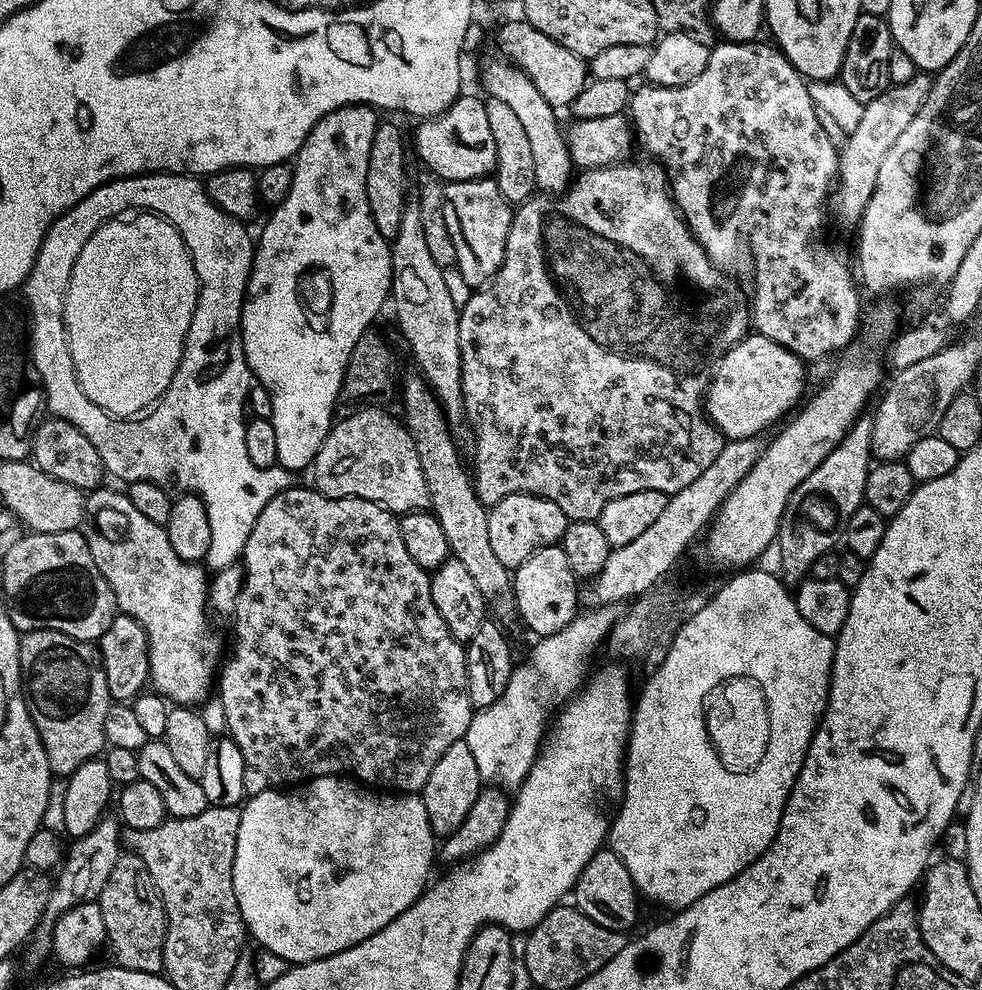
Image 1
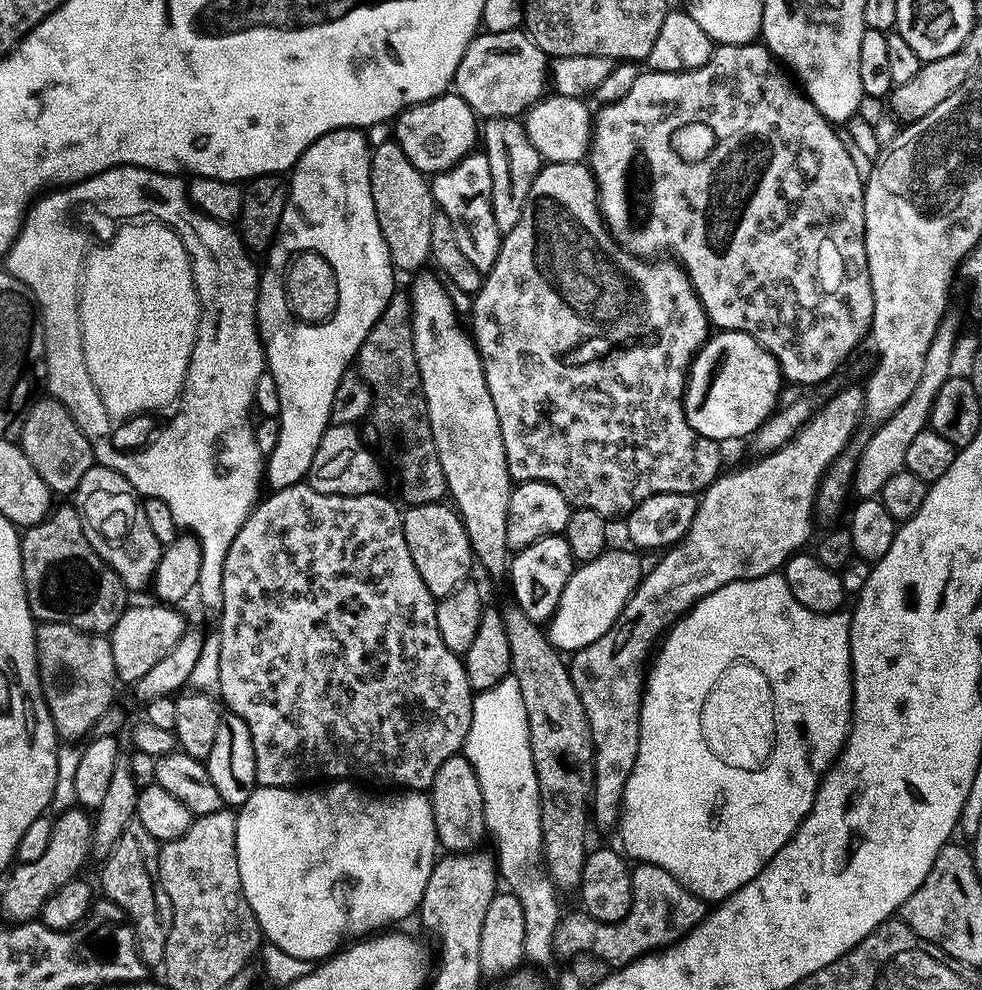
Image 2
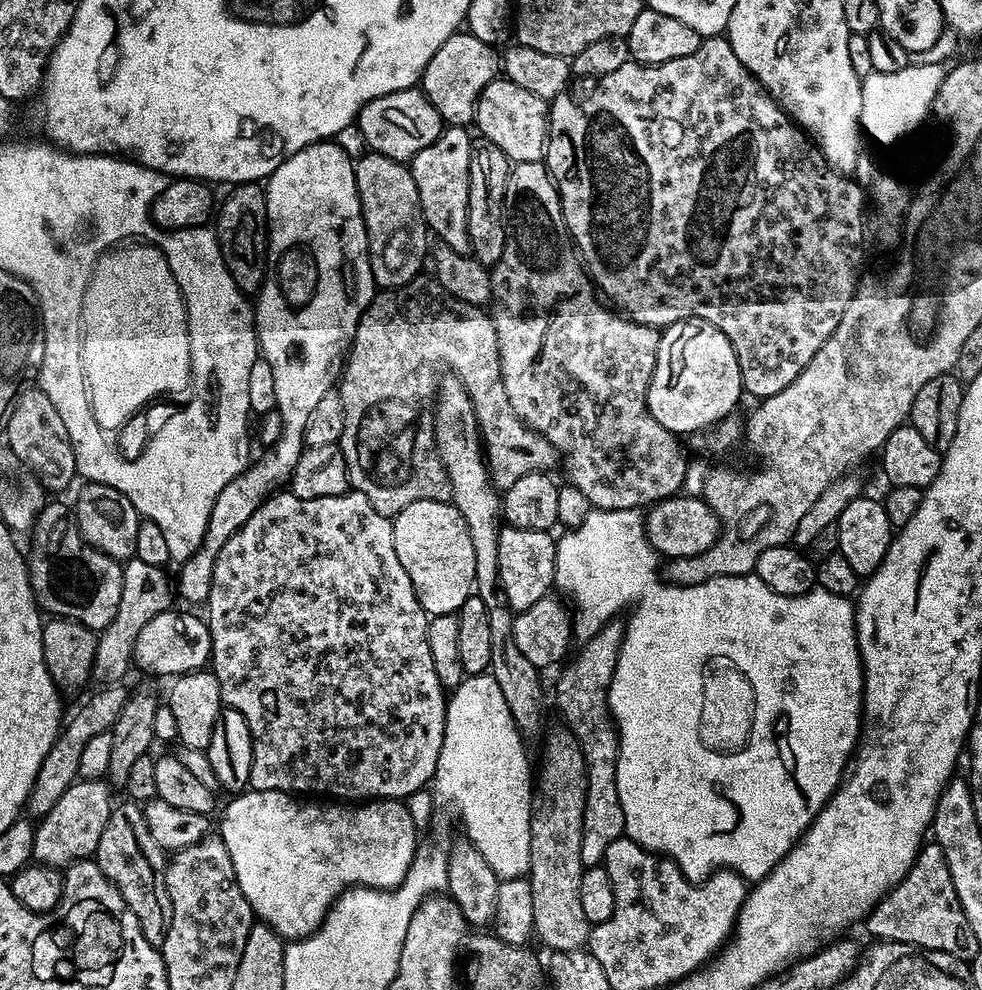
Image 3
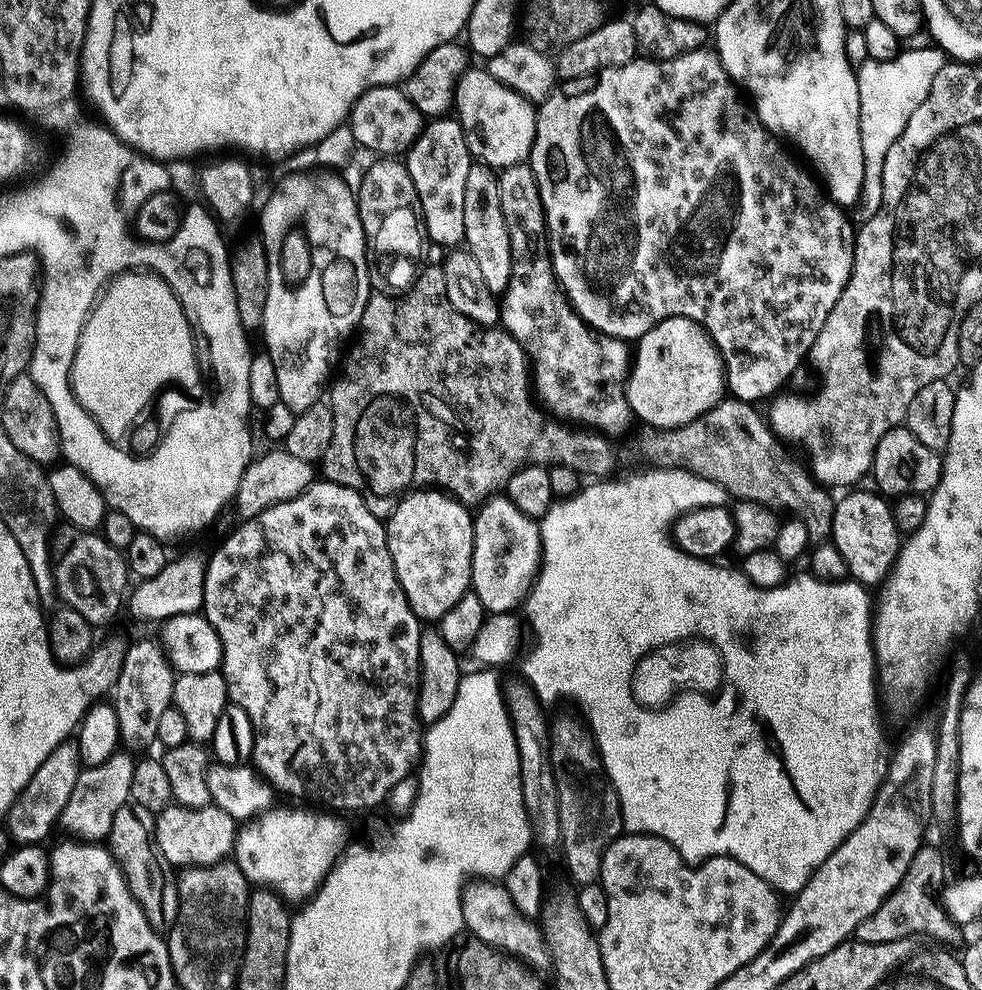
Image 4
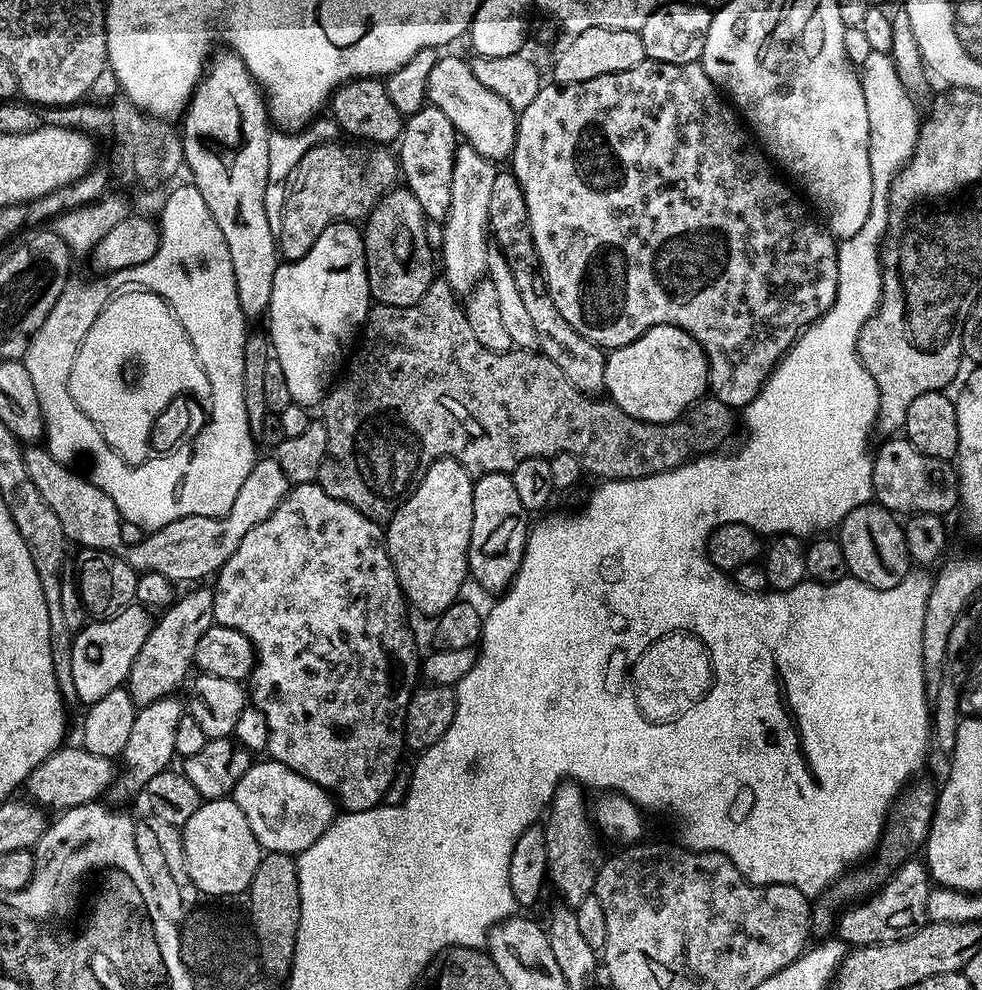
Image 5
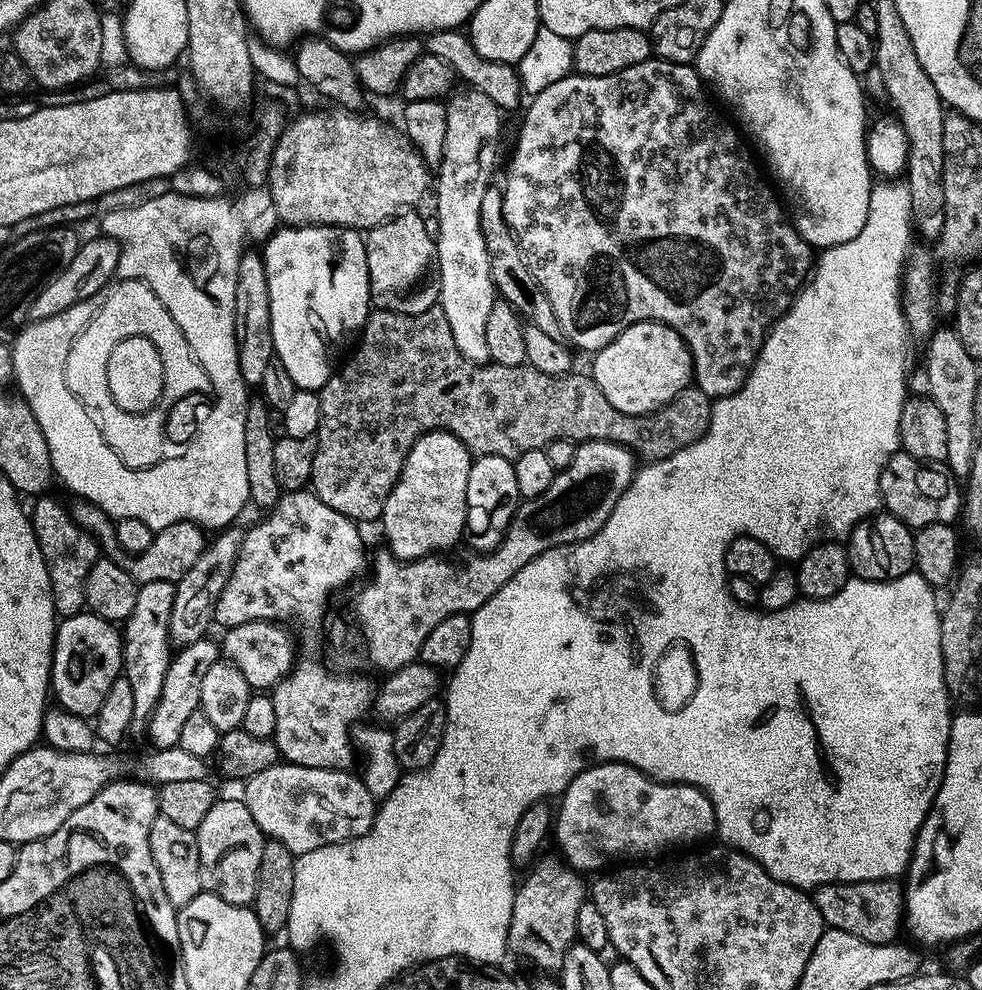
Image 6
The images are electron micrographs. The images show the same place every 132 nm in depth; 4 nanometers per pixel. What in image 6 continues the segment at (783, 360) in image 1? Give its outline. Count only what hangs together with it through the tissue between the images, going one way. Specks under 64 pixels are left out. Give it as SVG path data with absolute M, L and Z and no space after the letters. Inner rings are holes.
M657 320L631 324L618 338L611 340L591 357L590 375L598 390L606 394L606 402L614 410L641 416L671 402L681 390L689 387L692 355L683 338L673 328Z

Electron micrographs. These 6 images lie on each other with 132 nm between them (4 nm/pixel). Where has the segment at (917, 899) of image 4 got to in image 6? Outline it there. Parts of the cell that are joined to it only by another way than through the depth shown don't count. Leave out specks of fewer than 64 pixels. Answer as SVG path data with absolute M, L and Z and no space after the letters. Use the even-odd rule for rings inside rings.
M867 880L853 884L823 884L815 889L818 914L828 928L844 930L868 943L888 944L895 941L904 924L904 890L896 880Z

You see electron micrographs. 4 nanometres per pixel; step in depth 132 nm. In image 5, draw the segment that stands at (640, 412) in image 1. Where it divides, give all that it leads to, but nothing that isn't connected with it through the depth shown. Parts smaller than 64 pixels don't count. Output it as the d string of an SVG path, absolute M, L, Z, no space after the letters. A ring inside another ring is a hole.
M511 170L497 171L494 187L490 190L490 210L488 211L488 227L491 235L502 249L506 262L510 262L514 282L518 282L518 290L522 294L524 305L530 310L530 319L534 321L534 330L540 335L539 351L550 357L560 367L562 374L574 382L579 392L585 394L599 393L603 389L606 374L606 352L594 342L590 342L562 314L558 314L558 306L548 293L543 275L538 271L540 260L536 257L536 247L530 234L530 218L526 210L526 198L522 186L518 186L518 178Z

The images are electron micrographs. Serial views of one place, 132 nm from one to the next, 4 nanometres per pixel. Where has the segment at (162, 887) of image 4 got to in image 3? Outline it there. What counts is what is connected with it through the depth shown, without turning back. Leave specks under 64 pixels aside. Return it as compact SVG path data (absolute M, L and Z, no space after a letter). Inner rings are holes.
M120 806L113 807L106 822L106 830L102 830L102 838L98 838L94 859L102 874L115 886L118 894L122 894L134 918L138 918L138 926L146 939L157 946L163 945L166 931L166 904L158 891L158 872L157 869L156 872L152 869L147 854L140 849L140 840L132 829L132 820L120 809Z

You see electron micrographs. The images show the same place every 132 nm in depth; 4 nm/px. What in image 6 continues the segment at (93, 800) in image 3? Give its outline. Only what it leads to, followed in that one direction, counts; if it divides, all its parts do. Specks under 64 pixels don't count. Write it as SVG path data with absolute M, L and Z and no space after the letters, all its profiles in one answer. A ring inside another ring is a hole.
M212 638L185 644L173 655L170 666L166 670L166 682L162 684L162 694L154 706L151 718L146 722L148 736L153 740L156 748L174 748L179 745L186 718L200 711L202 681L210 671L210 666L214 666L214 662L221 659L221 656L221 645L217 641L215 644Z

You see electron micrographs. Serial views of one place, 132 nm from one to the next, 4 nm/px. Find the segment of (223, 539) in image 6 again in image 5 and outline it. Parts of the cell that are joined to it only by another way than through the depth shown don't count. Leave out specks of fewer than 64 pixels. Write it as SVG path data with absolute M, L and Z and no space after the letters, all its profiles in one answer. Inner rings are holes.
M196 586L193 592L179 597L170 607L159 613L153 623L146 642L142 642L142 650L138 650L138 658L134 658L134 666L130 666L130 674L126 681L128 693L138 706L158 702L163 696L173 695L180 683L189 679L194 668L198 638L206 634L214 621L213 589L208 586Z

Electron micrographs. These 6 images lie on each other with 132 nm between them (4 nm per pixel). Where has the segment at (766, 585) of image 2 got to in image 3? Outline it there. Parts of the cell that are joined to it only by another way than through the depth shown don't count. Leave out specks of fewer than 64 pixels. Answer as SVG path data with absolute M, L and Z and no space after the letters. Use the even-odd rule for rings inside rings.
M597 508L589 512L575 530L565 531L565 536L556 540L554 584L576 603L574 632L577 637L592 636L616 618L623 608L636 604L628 620L628 628L626 624L623 629L616 669L608 684L608 711L620 738L620 753L616 755L616 785L624 811L624 831L635 844L673 860L692 884L703 884L717 870L731 870L744 877L745 881L759 882L765 880L777 864L800 843L804 831L814 822L832 793L840 787L840 781L858 747L862 735L864 669L856 645L854 604L849 597L823 590L813 590L805 596L774 594L774 590L770 590L770 586L766 586L766 582L759 580L755 574L715 576L709 580L702 579L696 584L660 581L656 577L658 554L644 533L644 522L645 517L635 508ZM712 656L720 656L720 664L724 664L724 668L720 668L720 672L724 672L724 680L716 680L716 688L712 688Z

